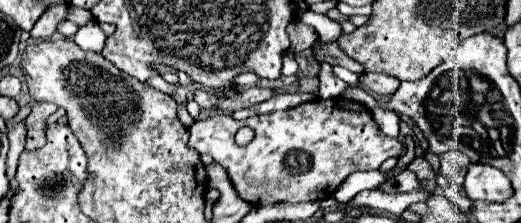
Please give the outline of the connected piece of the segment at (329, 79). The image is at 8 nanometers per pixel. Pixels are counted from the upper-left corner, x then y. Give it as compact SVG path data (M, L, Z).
M326 62L321 63L318 77L320 80L317 94L319 99L326 100L339 97L347 87L347 84L343 80L333 74L331 65Z

